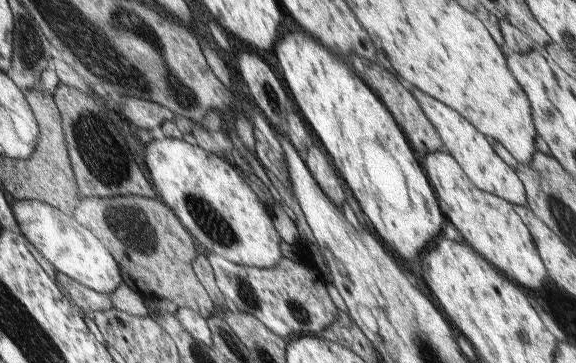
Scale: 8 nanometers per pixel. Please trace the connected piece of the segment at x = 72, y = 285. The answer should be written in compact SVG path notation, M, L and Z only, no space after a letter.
M56 274L56 284L62 290L62 294L70 300L70 304L80 306L88 316L94 312L106 312L114 308L110 294L100 294L76 280L70 280L66 274Z

